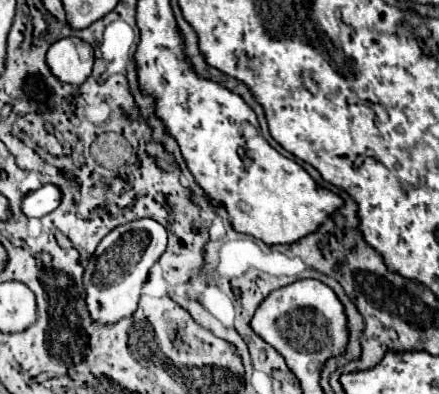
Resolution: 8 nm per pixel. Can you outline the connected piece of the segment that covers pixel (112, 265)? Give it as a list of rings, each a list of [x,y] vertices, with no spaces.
[[[140,218],[116,226],[96,248],[90,264],[86,266],[86,306],[90,316],[102,324],[114,324],[120,318],[130,316],[140,298],[142,284],[148,278],[148,270],[166,250],[166,228],[152,218]]]

